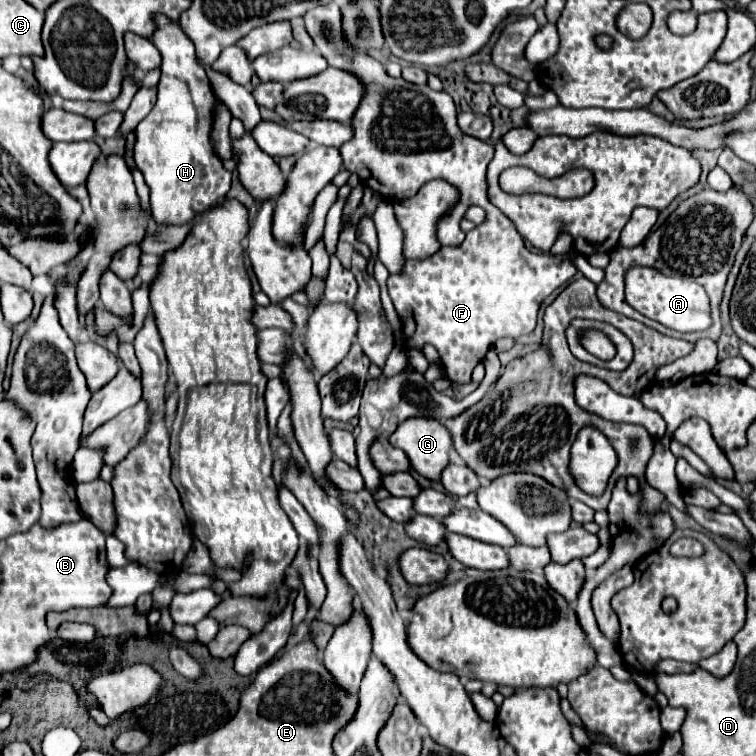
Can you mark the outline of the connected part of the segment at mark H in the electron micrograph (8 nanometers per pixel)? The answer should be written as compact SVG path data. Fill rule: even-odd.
M167 24L151 40L153 44L157 44L163 56L161 80L157 86L157 104L135 128L135 134L137 134L135 162L145 176L145 182L151 188L151 210L155 220L159 224L185 224L195 218L195 212L203 212L211 204L217 204L219 200L225 198L225 194L231 188L231 172L223 168L223 162L215 154L211 144L215 96L203 66L197 62L193 42L181 32L179 24Z

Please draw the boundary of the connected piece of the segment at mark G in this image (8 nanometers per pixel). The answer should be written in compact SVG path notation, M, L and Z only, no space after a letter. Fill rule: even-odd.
M425 416L403 420L389 436L389 442L409 456L413 470L431 480L441 478L453 444L449 430L439 420Z

